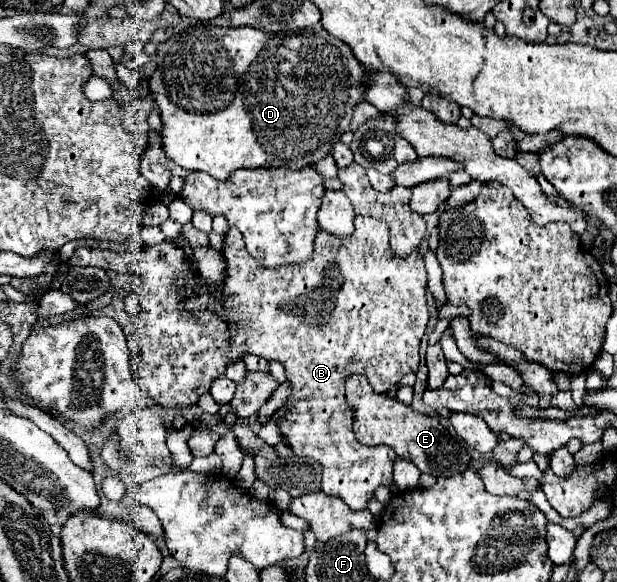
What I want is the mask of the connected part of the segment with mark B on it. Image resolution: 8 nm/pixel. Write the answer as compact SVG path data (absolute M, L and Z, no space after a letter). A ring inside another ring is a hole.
M356 216L354 226L356 230L344 238L318 228L310 260L276 268L266 268L254 260L244 246L242 232L230 226L222 248L226 278L218 286L204 282L188 264L182 248L170 242L146 246L140 252L78 246L68 266L96 266L122 274L130 274L130 268L136 268L136 276L142 280L138 288L142 316L126 313L122 329L133 324L133 333L140 338L140 361L134 363L132 357L130 359L135 378L148 392L150 400L162 408L186 408L196 404L198 398L210 390L214 378L222 376L228 364L240 362L246 354L280 362L292 388L286 400L288 412L278 418L284 442L296 456L314 458L322 466L322 492L342 498L352 510L362 510L380 484L392 484L396 452L386 446L364 446L356 440L350 424L350 408L344 400L344 382L352 374L362 374L374 392L386 394L404 374L418 372L420 338L428 324L428 276L420 250L414 250L406 258L392 252L388 244L388 224L384 220Z

